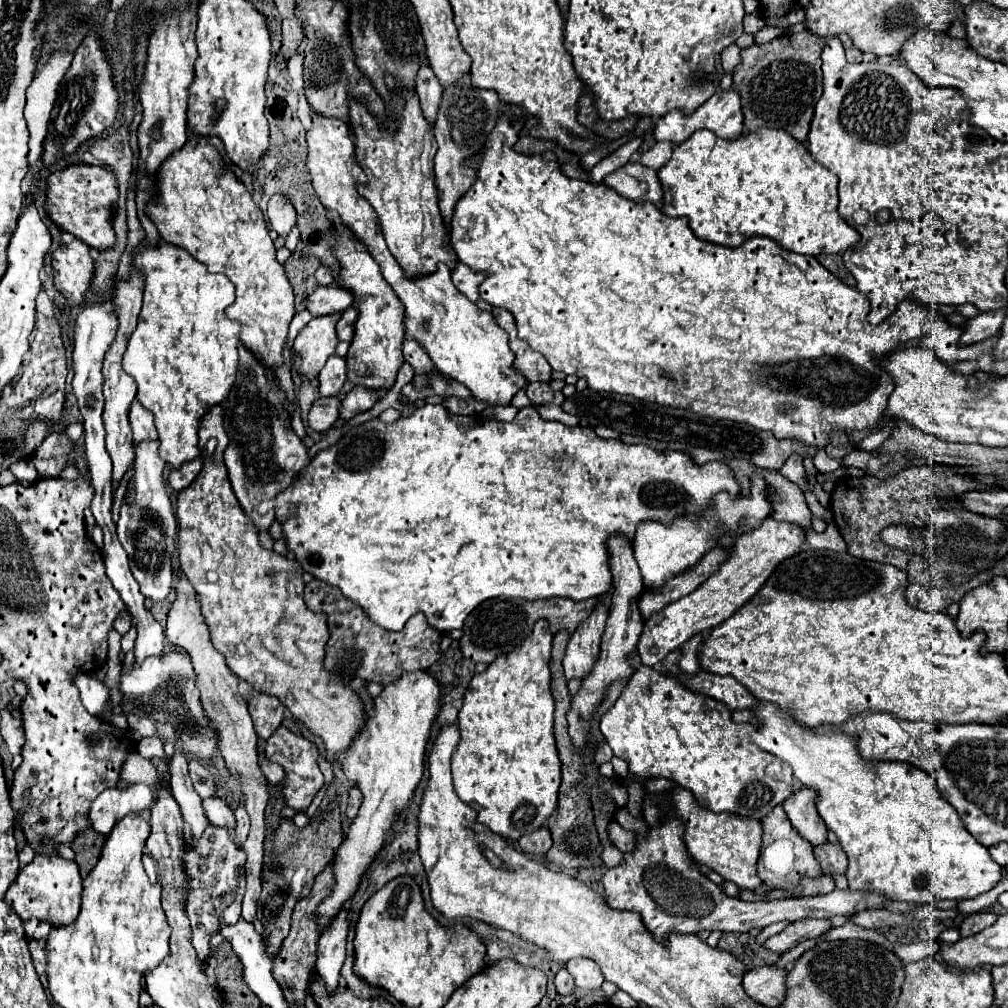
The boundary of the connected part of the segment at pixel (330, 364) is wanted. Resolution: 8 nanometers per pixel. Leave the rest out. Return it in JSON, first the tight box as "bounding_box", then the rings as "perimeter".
{"bounding_box":[318,355,346,397],"perimeter":[[[332,355],[326,365],[322,367],[322,371],[318,373],[318,385],[320,385],[320,395],[328,397],[328,395],[336,395],[342,385],[346,383],[346,361],[338,355]]]}

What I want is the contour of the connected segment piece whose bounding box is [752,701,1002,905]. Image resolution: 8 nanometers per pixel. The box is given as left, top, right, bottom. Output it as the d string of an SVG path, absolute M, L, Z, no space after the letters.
M760 701L752 711L762 721L762 725L758 725L760 737L756 737L756 743L764 751L786 761L794 769L794 777L820 795L818 813L826 827L836 833L844 853L848 855L846 877L852 891L870 891L892 901L926 905L942 899L972 899L996 887L1002 877L1002 867L992 861L984 845L968 835L960 815L946 799L940 799L932 777L924 769L898 761L868 763L858 755L858 747L852 737L844 733L814 735L800 727L792 719L790 711L784 711L774 703Z

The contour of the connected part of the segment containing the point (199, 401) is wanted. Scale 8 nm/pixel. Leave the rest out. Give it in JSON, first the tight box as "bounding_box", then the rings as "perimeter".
{"bounding_box":[122,241,240,467],"perimeter":[[[160,241],[158,245],[142,247],[134,257],[134,267],[144,275],[144,303],[138,315],[138,327],[128,339],[122,369],[134,377],[138,385],[136,399],[140,405],[154,413],[160,457],[168,465],[180,467],[200,455],[198,449],[198,425],[210,407],[222,403],[236,379],[238,371],[238,345],[240,345],[240,323],[224,317],[224,309],[236,299],[236,287],[224,275],[212,275],[206,267],[188,255],[182,247]]]}

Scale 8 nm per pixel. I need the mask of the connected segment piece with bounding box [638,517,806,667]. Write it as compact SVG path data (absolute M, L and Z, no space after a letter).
M766 519L758 529L736 539L734 551L728 561L714 573L706 583L702 583L694 593L670 603L668 607L656 611L652 617L644 619L644 629L638 639L638 655L646 667L654 667L660 663L668 651L676 651L684 641L700 631L708 631L722 621L726 621L738 607L754 597L754 593L764 585L764 581L772 575L776 565L794 553L798 553L806 541L804 531L794 523L778 523L774 519Z

